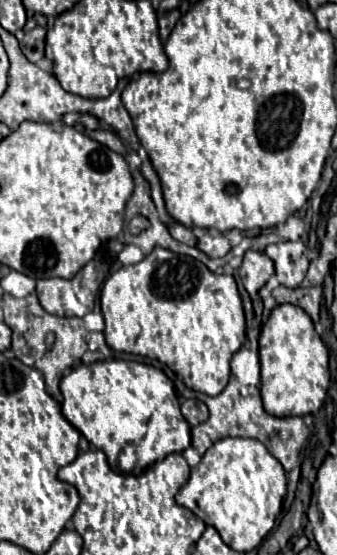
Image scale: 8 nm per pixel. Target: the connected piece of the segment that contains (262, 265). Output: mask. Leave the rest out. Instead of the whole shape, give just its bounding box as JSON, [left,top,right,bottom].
[239,250,275,294]

